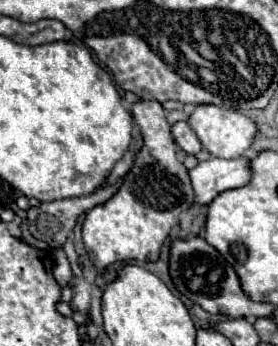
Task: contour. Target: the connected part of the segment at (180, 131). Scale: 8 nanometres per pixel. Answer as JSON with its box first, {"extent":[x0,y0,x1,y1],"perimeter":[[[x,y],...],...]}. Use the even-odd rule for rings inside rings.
{"extent":[171,122,201,154],"perimeter":[[[177,122],[171,126],[171,134],[173,134],[173,140],[175,144],[185,150],[187,154],[197,154],[201,150],[201,142],[199,138],[195,136],[195,132],[189,128],[187,122]]]}

